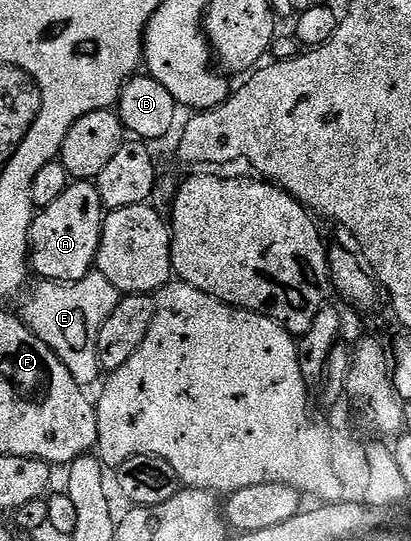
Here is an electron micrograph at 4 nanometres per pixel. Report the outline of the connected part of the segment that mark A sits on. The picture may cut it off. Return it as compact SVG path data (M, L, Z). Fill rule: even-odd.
M78 180L50 206L39 209L33 215L32 229L28 235L28 263L40 280L78 282L93 271L100 235L104 229L106 209L95 183Z

